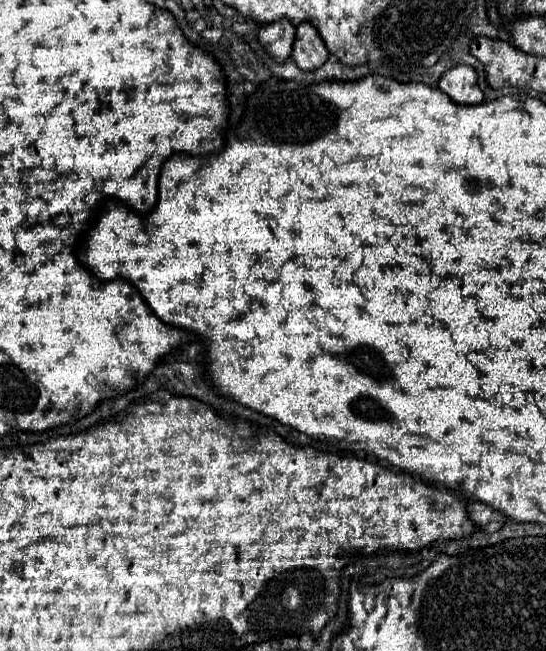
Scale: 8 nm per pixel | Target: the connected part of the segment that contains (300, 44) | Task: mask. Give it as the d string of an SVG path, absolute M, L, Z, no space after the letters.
M301 23L297 27L297 37L293 45L293 55L299 69L313 71L323 67L323 63L329 59L329 51L317 33L317 29L311 23Z

